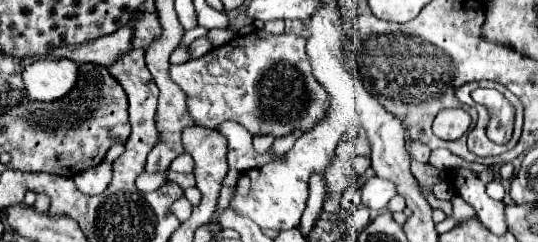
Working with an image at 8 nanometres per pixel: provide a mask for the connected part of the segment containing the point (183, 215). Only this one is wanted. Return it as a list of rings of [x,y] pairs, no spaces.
[[[185,196],[178,199],[178,201],[174,201],[174,205],[172,205],[172,213],[178,217],[178,220],[181,223],[190,218],[192,209],[192,205],[190,207],[190,202],[186,199]]]

